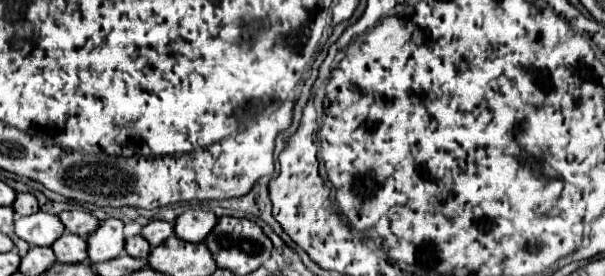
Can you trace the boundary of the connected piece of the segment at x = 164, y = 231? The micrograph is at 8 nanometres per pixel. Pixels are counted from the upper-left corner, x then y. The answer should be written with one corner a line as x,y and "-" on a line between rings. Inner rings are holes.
154,220
148,226
144,226
140,234
144,234
144,238
148,238
148,242
152,246
160,246
162,242
166,242
174,234
174,224
164,222
164,220

